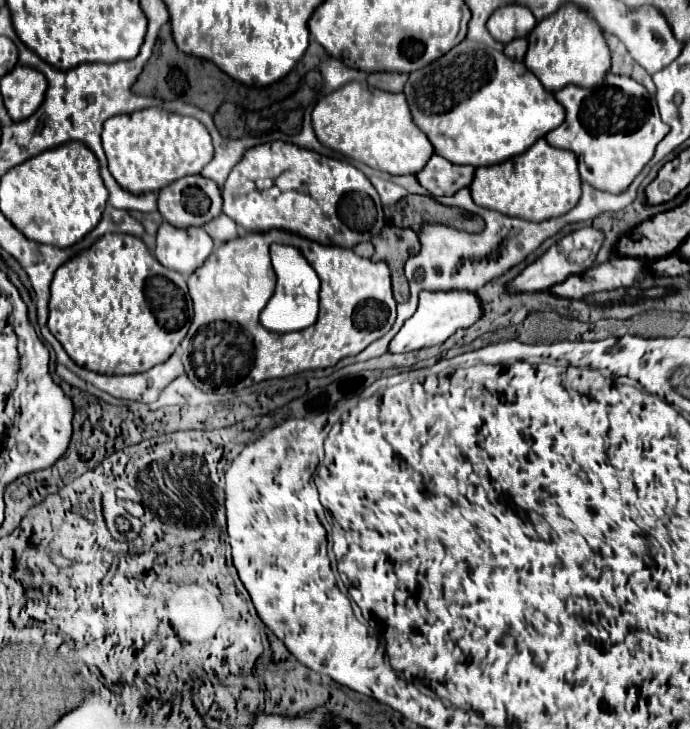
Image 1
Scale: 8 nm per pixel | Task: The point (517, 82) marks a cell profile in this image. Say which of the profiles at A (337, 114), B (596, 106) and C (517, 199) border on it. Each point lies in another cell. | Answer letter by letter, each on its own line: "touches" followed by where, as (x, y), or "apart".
A: touches (416, 124)
B: touches (564, 116)
C: touches (510, 158)

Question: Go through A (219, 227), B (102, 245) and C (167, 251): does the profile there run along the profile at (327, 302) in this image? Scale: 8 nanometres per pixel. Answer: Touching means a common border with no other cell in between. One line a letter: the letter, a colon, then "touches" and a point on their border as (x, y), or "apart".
A: touches (228, 240)
B: touches (192, 317)
C: touches (203, 261)

